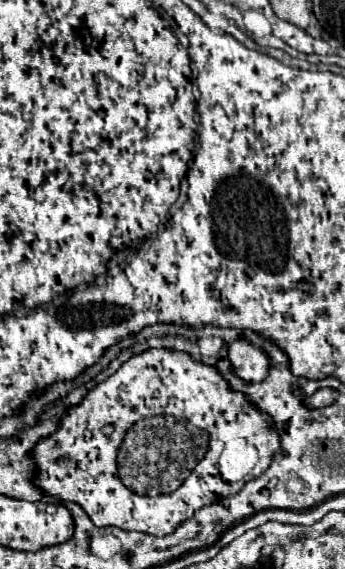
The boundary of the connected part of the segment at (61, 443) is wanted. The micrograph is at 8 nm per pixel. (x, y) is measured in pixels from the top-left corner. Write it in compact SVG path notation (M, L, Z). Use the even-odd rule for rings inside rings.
M149 348L123 362L121 368L105 382L93 386L77 406L65 412L65 416L59 420L59 428L35 444L31 450L31 458L35 462L33 484L47 496L79 504L99 528L117 526L121 530L139 530L151 536L167 536L181 522L189 520L197 508L213 504L223 496L231 496L241 490L245 482L261 476L269 468L277 448L279 432L273 420L245 394L231 390L215 366L205 366L185 352ZM157 415L183 418L205 430L209 434L209 450L181 484L181 488L151 498L127 490L117 474L115 458L125 432L137 420ZM235 438L247 438L253 446L257 446L259 462L243 482L229 486L221 480L217 460L225 442Z

